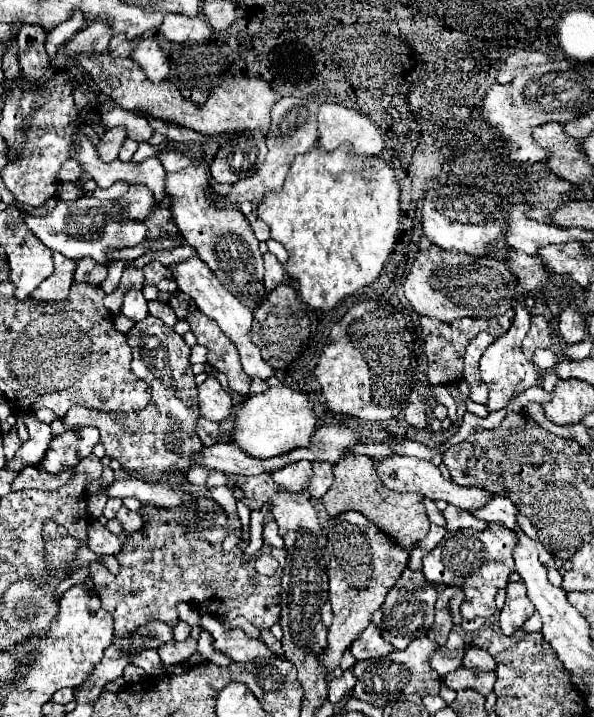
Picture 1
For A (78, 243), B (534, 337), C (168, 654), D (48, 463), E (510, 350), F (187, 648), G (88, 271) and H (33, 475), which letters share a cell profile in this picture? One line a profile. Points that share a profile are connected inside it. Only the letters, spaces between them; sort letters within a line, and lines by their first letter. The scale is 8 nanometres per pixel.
A
B
C F
D
E
G
H

